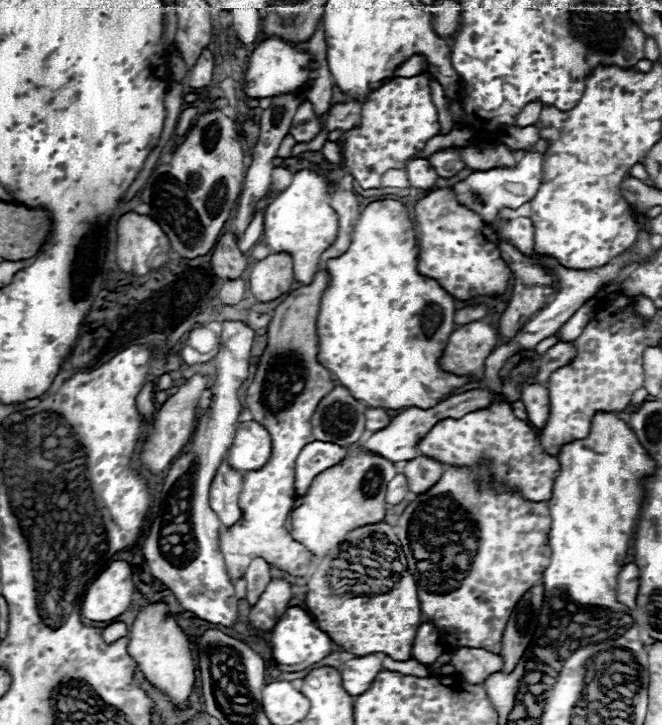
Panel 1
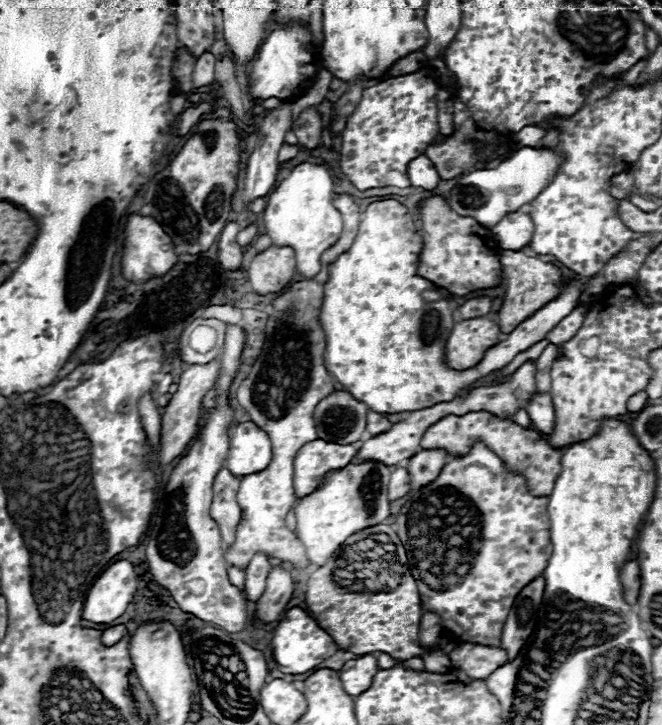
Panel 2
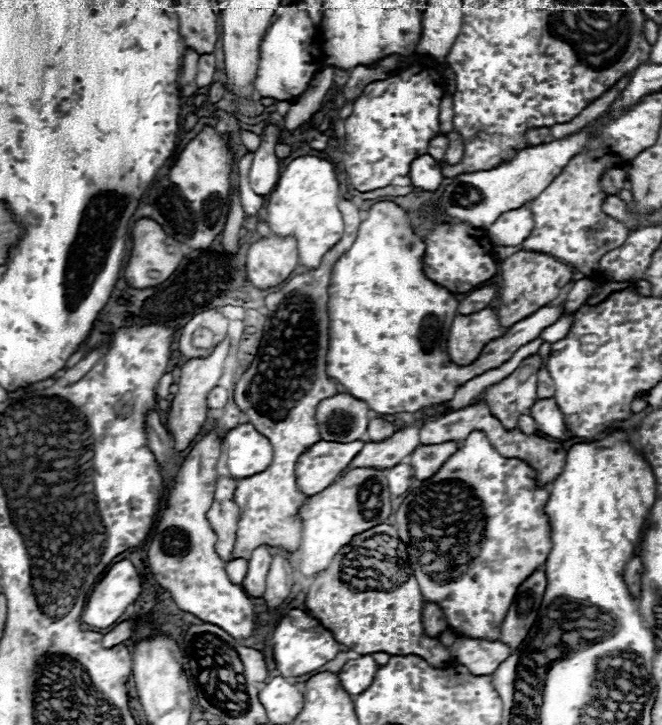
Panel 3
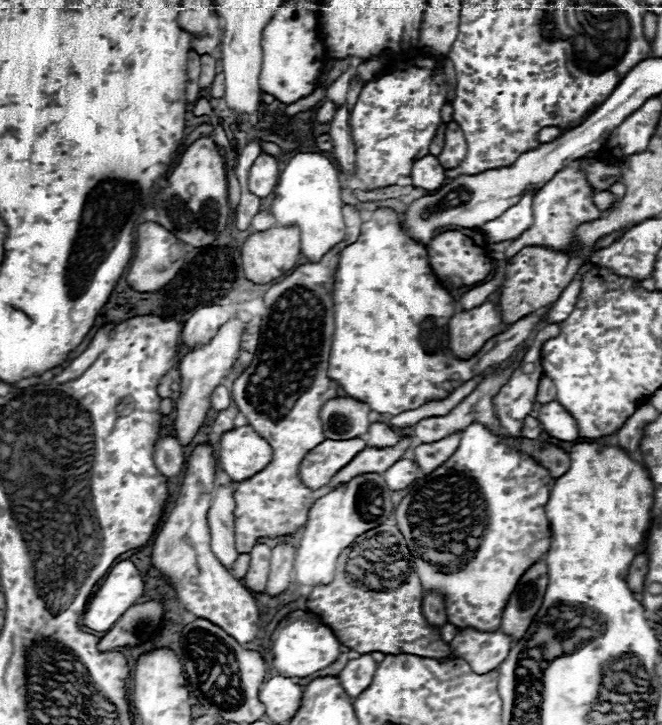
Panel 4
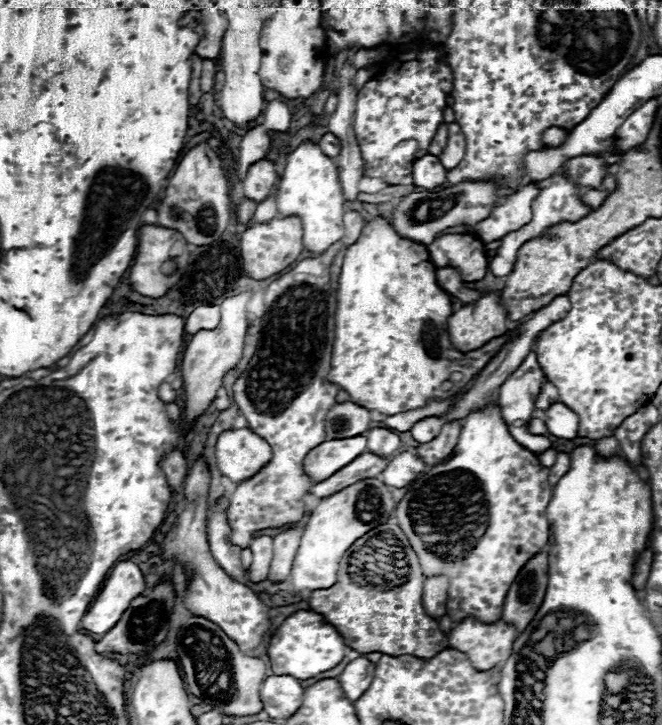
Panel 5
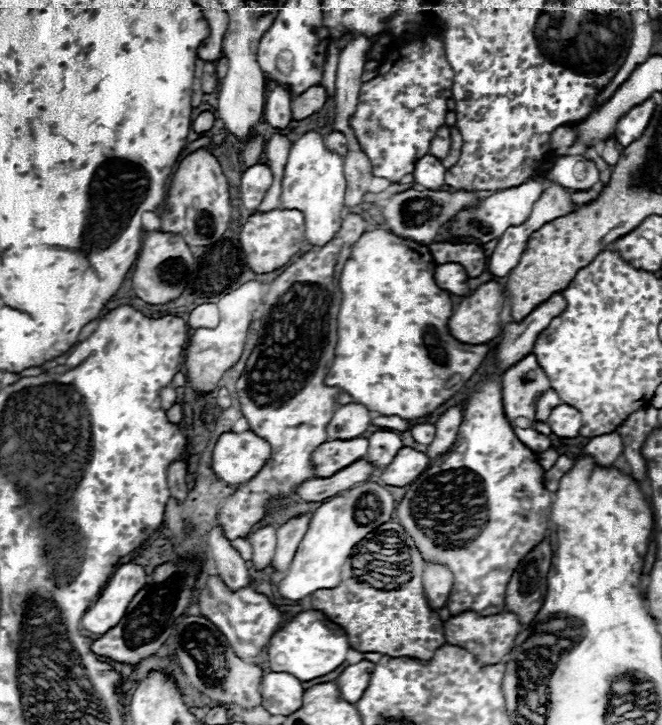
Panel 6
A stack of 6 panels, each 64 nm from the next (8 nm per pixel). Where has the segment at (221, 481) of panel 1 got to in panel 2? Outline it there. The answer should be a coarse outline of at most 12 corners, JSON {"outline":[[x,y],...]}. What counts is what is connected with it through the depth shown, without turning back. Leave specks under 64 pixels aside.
{"outline":[[218,472],[210,516],[224,550],[234,542],[242,510],[236,502],[240,478]]}

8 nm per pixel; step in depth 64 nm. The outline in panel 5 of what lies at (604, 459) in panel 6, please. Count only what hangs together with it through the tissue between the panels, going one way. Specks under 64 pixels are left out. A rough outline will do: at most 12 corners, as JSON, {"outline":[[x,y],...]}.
{"outline":[[616,436],[596,440],[594,450],[602,458],[620,452]]}

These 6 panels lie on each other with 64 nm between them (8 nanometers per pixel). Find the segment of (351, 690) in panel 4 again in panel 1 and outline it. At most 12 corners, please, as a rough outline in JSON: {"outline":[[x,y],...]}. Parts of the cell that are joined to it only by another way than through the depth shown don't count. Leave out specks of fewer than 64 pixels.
{"outline":[[376,654],[344,662],[344,690],[358,696],[370,688],[382,670]]}

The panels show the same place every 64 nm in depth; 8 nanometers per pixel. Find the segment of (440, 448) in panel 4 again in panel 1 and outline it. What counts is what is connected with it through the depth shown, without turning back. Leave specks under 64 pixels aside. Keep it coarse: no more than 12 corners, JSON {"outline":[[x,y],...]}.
{"outline":[[428,456],[404,466],[414,494],[434,486],[446,466]]}

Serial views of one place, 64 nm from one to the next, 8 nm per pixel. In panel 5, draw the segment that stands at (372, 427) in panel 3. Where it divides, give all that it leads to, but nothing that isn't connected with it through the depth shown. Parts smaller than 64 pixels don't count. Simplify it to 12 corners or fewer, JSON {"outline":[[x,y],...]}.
{"outline":[[390,428],[366,432],[368,452],[392,458],[400,436]]}

